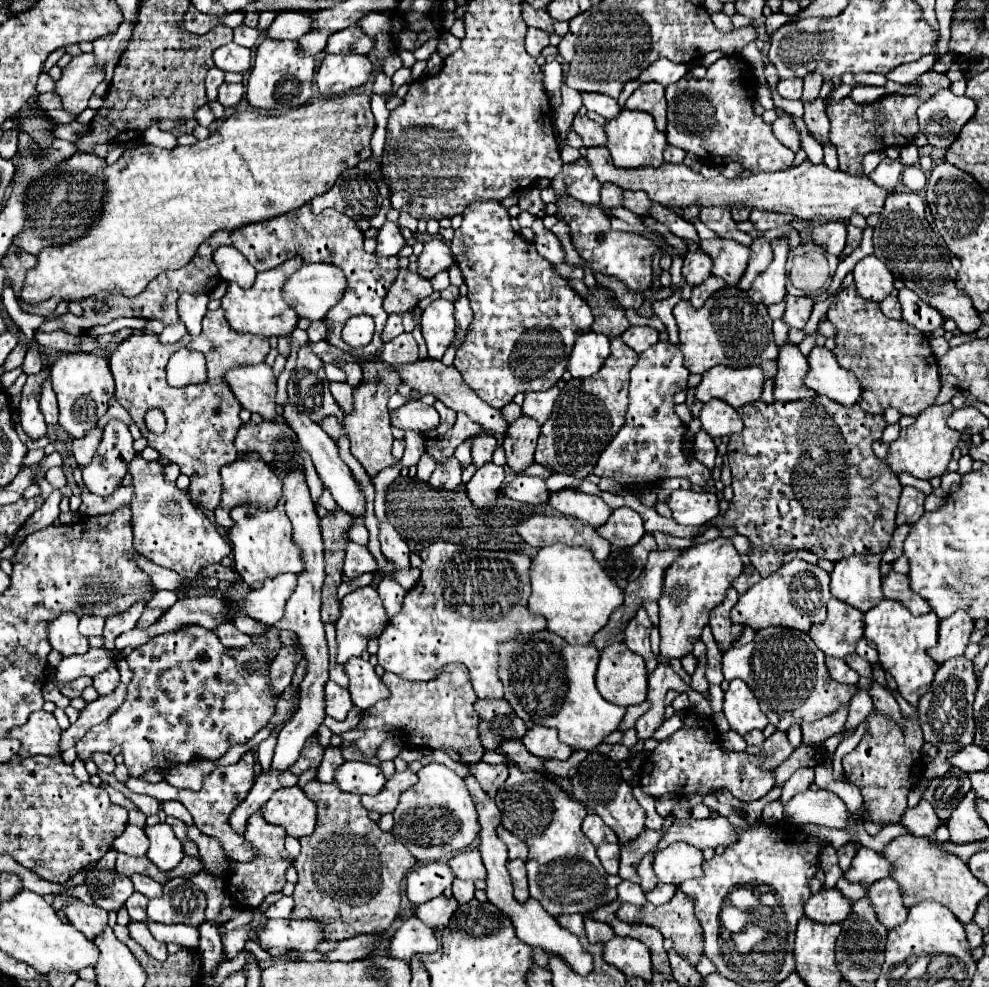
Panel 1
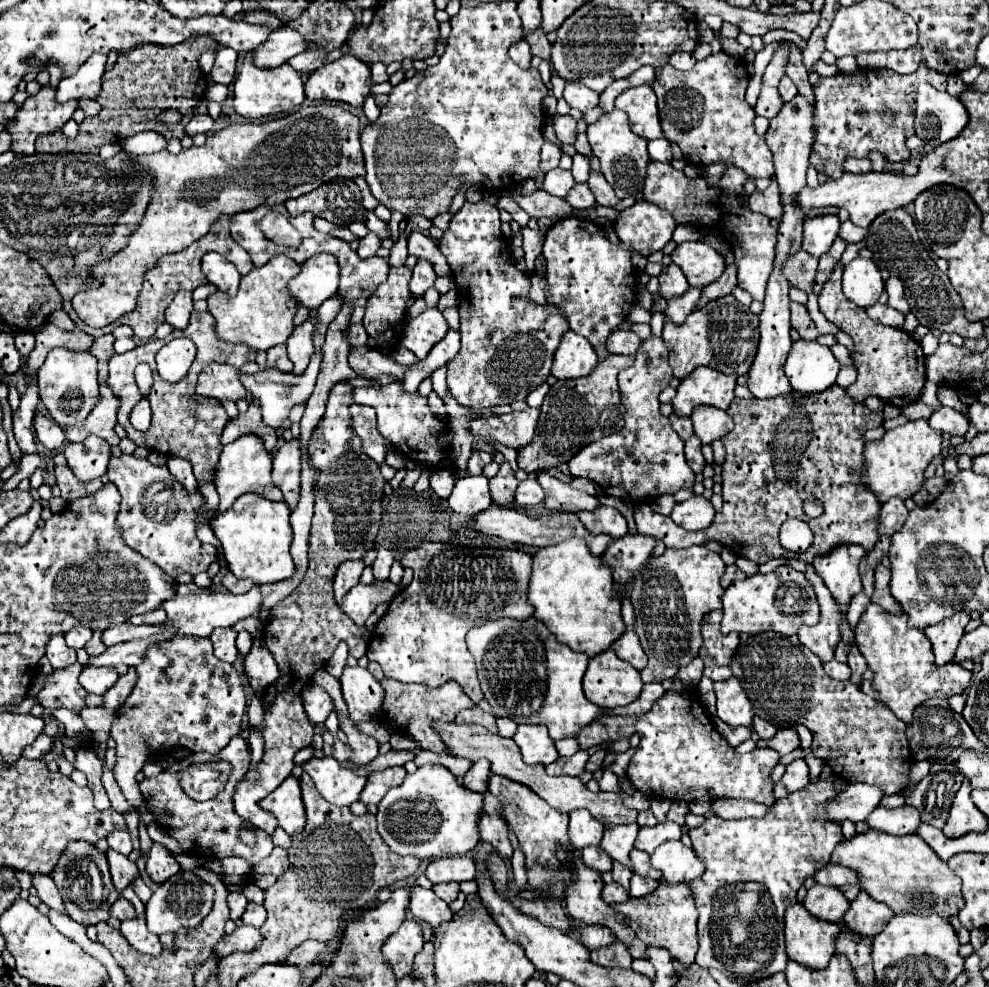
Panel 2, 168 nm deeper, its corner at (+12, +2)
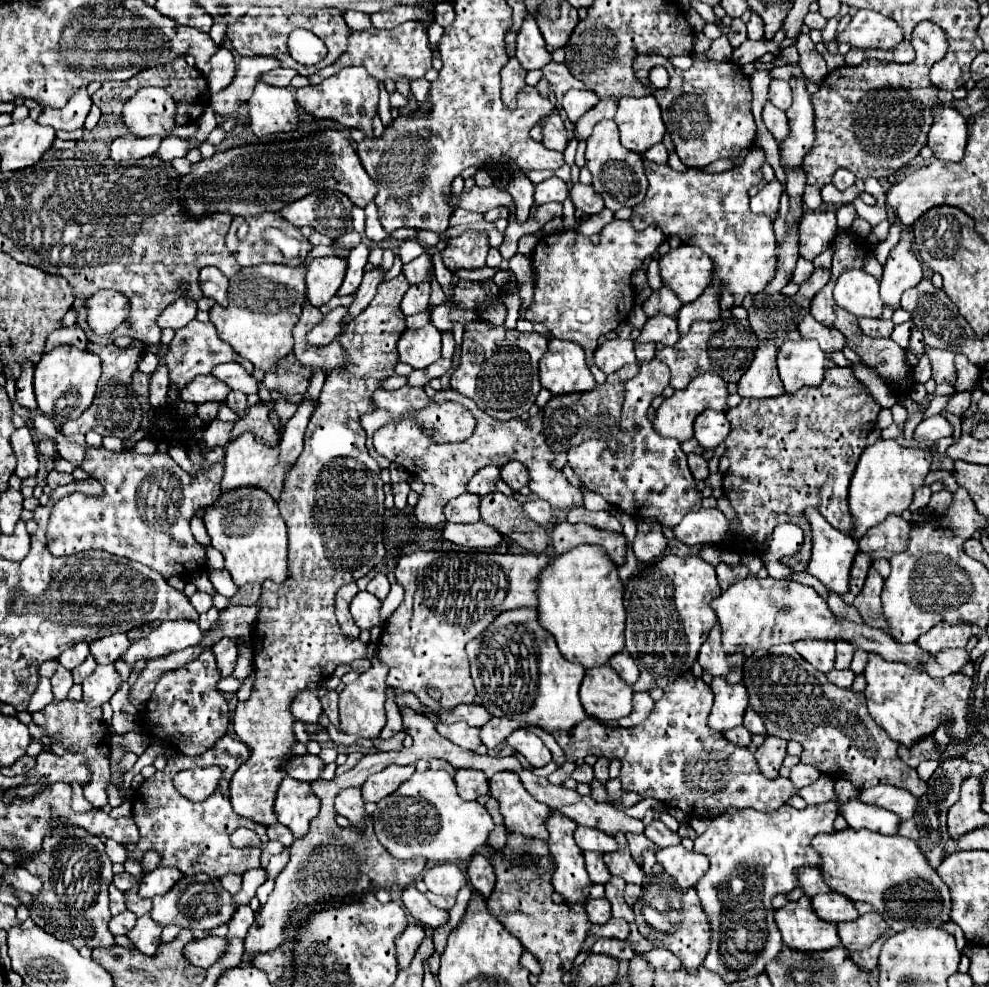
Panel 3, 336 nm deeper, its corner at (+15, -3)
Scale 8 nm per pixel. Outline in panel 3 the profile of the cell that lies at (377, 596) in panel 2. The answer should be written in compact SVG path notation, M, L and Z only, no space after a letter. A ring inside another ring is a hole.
M359 591L351 601L351 615L359 629L371 629L381 623L379 619L381 599L371 595L369 591Z

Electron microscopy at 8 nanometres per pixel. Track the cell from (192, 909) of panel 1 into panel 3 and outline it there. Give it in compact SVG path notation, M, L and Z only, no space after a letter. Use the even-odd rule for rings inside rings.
M199 873L193 877L181 877L165 895L153 897L151 919L161 927L179 925L191 931L207 931L227 923L233 913L235 913L235 907L231 905L231 895L221 887L219 879Z

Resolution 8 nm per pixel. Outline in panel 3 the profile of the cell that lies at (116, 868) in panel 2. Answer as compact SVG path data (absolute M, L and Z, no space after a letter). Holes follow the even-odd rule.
M113 883L109 885L109 899L111 899L111 915L117 915L125 909L125 893L119 891Z

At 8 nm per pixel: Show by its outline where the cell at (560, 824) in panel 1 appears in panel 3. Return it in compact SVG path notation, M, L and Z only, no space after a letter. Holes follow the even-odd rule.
M507 771L497 773L493 779L489 779L489 787L491 795L501 805L501 815L509 833L519 833L525 839L547 841L545 823L551 815L551 809L527 793L517 775Z

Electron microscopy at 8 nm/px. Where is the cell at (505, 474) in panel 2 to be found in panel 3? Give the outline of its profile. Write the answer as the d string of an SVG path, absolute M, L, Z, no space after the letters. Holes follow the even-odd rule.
M501 491L481 497L481 519L531 553L543 553L549 543L547 531L521 511L521 503L515 497L507 497Z

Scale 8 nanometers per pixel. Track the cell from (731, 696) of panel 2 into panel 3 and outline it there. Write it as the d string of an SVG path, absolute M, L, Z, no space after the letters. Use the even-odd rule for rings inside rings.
M715 677L711 683L715 703L709 715L709 727L717 731L725 731L743 723L745 709L749 705L747 691L741 683L729 685L723 677Z

